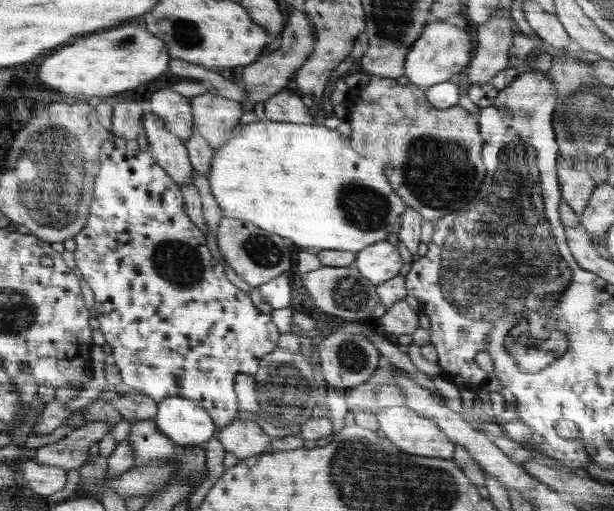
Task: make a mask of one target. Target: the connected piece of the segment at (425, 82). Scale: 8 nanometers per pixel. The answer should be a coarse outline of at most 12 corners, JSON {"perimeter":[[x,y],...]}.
{"perimeter":[[429,20],[406,56],[410,83],[425,89],[471,62],[457,20]]}

